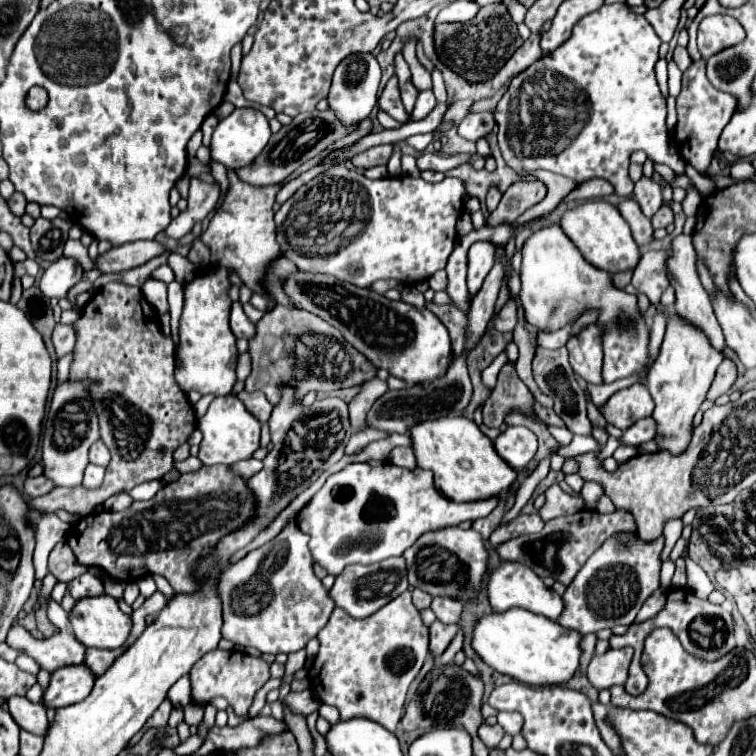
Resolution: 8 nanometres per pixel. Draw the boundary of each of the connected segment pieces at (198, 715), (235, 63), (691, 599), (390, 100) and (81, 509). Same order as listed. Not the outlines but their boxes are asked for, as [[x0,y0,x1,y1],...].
[[184,702,204,726],[231,42,242,79],[610,588,736,696],[378,76,408,122],[30,282,196,516]]

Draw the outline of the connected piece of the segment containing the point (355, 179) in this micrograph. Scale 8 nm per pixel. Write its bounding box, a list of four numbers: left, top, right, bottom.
[274,166,466,288]

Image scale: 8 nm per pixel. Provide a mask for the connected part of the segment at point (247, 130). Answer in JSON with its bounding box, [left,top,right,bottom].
[212,108,270,168]

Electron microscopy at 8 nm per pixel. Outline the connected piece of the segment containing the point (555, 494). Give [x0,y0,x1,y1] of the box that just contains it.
[538,484,584,522]

